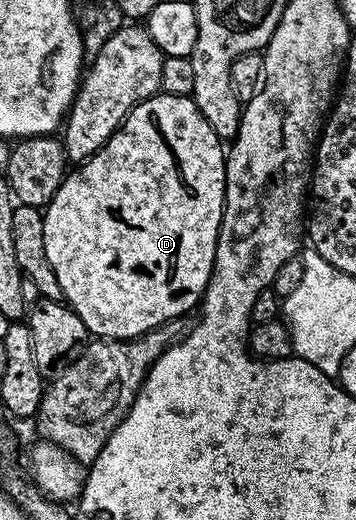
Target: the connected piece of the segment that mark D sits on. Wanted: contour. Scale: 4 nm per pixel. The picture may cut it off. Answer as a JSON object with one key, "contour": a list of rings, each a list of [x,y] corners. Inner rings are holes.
{"contour":[[[157,93],[133,107],[115,133],[90,158],[65,174],[60,188],[42,211],[44,244],[46,257],[54,269],[54,277],[58,277],[58,285],[64,294],[63,302],[80,318],[89,336],[102,339],[137,339],[139,335],[145,335],[150,329],[160,327],[163,323],[187,316],[187,311],[199,304],[208,278],[212,275],[220,222],[224,216],[225,158],[225,144],[216,136],[214,129],[210,129],[206,117],[202,117],[198,105],[191,97]]]}

